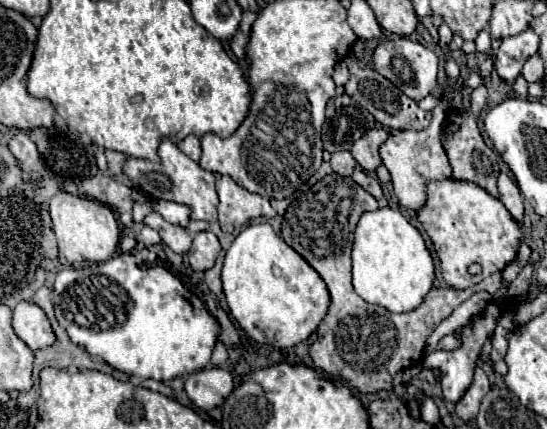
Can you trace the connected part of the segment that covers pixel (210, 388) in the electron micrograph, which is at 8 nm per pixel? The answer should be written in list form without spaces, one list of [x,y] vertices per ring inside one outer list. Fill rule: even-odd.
[[[208,366],[190,374],[184,382],[184,390],[194,406],[212,410],[222,406],[234,388],[234,378],[226,368]]]

